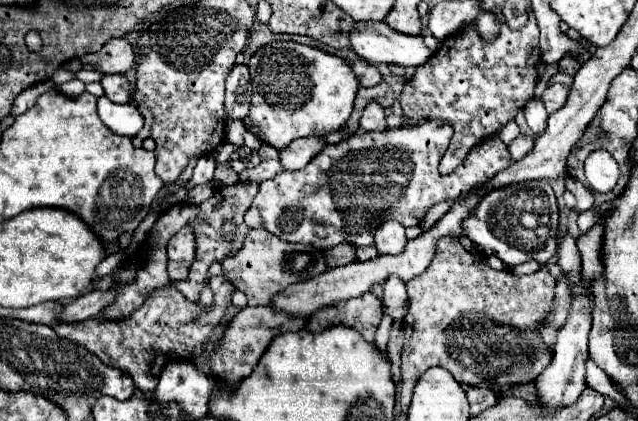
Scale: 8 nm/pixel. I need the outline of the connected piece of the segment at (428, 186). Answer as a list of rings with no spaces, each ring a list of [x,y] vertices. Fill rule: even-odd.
[[[421,119],[421,123],[383,133],[363,133],[361,139],[371,139],[371,147],[351,151],[325,171],[319,167],[319,159],[313,159],[305,169],[283,171],[261,183],[245,213],[245,223],[251,229],[263,227],[283,241],[305,243],[317,249],[331,249],[339,243],[373,245],[373,231],[385,219],[397,219],[403,227],[419,225],[429,207],[439,201],[465,197],[477,183],[485,183],[511,163],[505,145],[495,135],[477,143],[457,171],[441,177],[437,167],[451,137],[453,127],[439,119]],[[315,225],[327,229],[327,239],[315,235]]]

